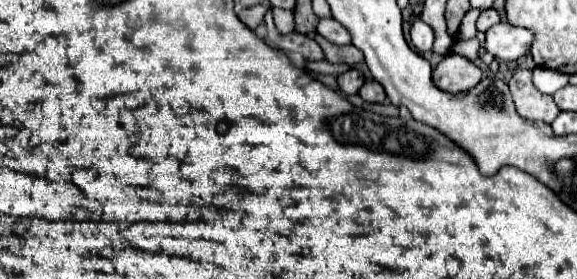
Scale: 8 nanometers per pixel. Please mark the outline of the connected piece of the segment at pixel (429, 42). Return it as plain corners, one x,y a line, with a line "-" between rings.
417,18
413,24
411,24
411,44
419,50
419,52
425,52
425,50
431,50
433,46
433,30
421,20

